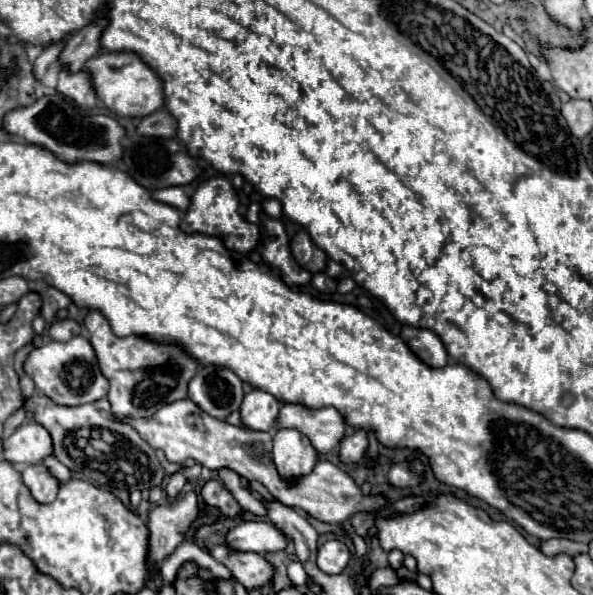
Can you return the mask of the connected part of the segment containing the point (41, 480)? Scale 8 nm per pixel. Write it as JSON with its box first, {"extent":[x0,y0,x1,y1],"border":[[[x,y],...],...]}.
{"extent":[23,462,61,504],"border":[[[43,462],[27,466],[23,470],[23,482],[31,490],[33,498],[37,498],[37,502],[41,502],[41,504],[53,502],[59,486],[61,486],[61,482],[51,476],[51,472],[43,466]]]}

